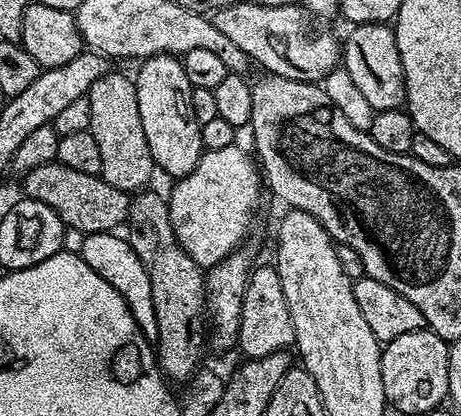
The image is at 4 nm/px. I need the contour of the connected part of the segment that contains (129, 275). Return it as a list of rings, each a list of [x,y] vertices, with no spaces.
[[[96,232],[85,234],[78,248],[78,254],[90,269],[100,274],[104,281],[110,285],[125,299],[132,313],[133,320],[147,340],[151,343],[157,342],[159,330],[156,324],[155,306],[152,302],[152,283],[148,278],[147,270],[139,255],[132,249],[127,238],[118,237],[115,232]]]

